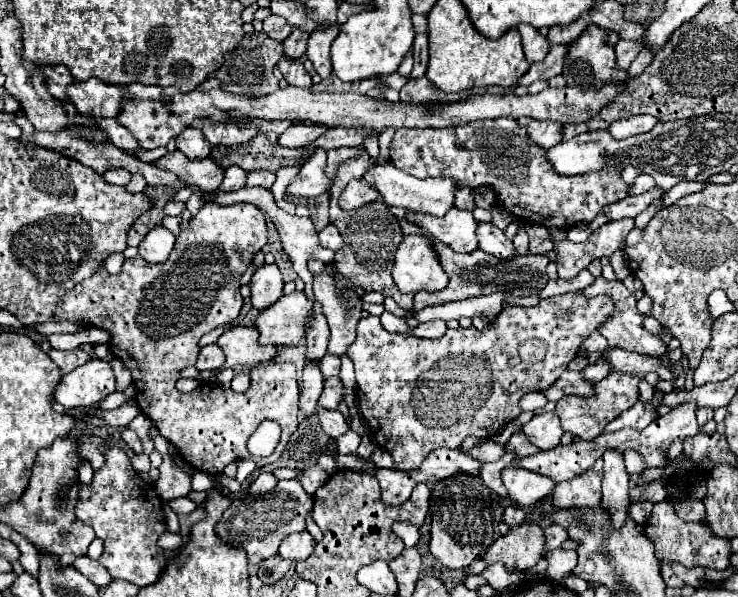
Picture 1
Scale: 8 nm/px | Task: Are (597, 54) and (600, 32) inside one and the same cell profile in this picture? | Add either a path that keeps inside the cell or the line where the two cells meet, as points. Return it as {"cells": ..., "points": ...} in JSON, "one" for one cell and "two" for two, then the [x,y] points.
{"cells":"one","points":[[593,45]]}

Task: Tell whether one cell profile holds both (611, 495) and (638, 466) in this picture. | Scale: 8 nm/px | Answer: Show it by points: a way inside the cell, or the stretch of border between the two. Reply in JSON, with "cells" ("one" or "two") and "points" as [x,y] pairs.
{"cells":"two","points":[[623,456],[626,471],[629,473],[631,479]]}

